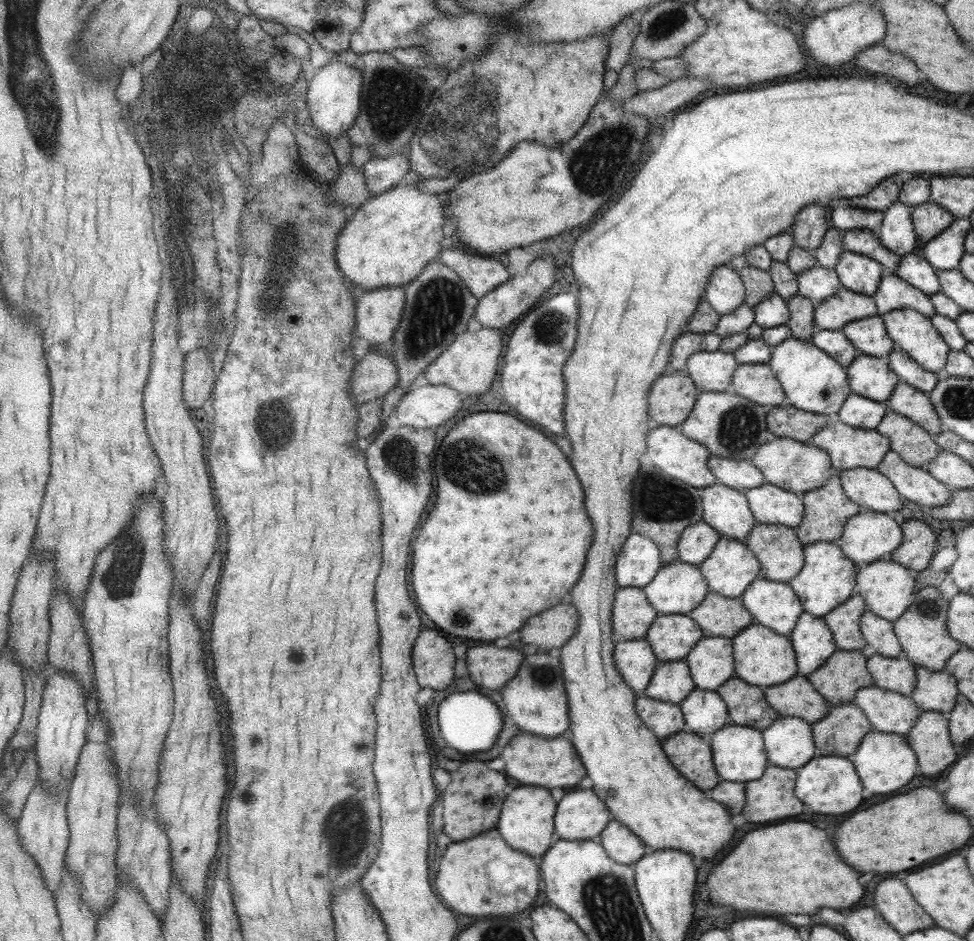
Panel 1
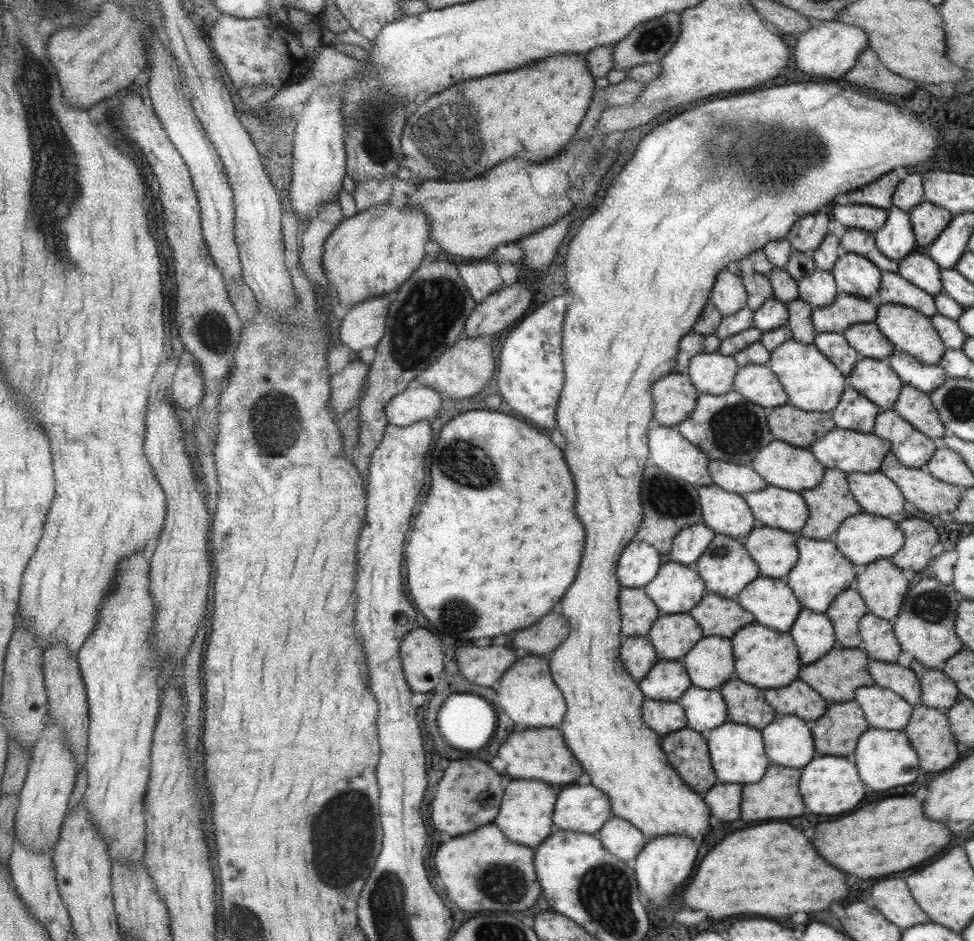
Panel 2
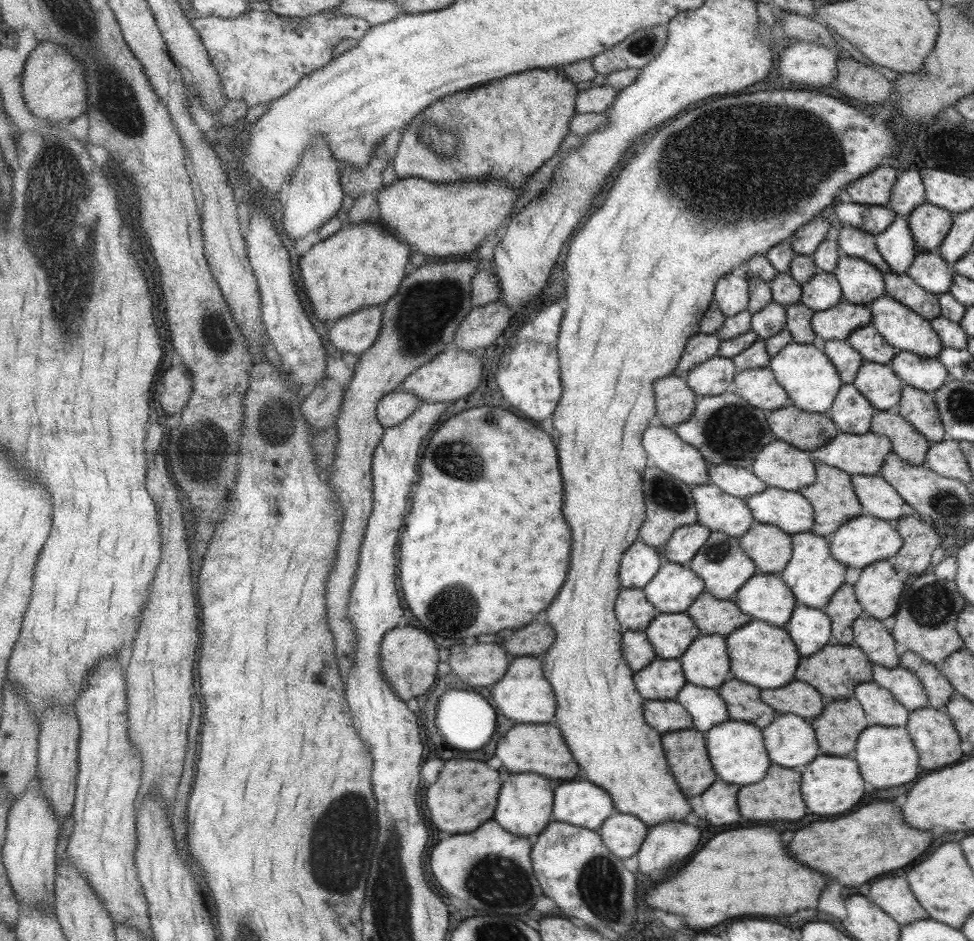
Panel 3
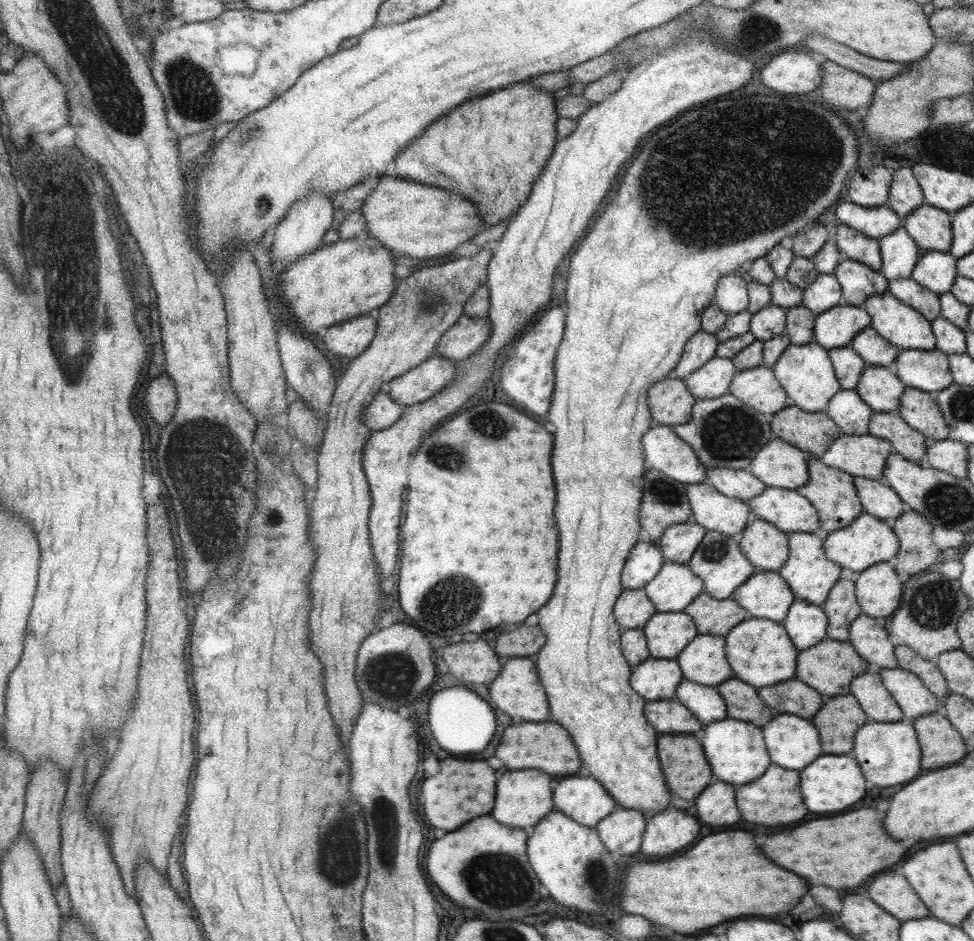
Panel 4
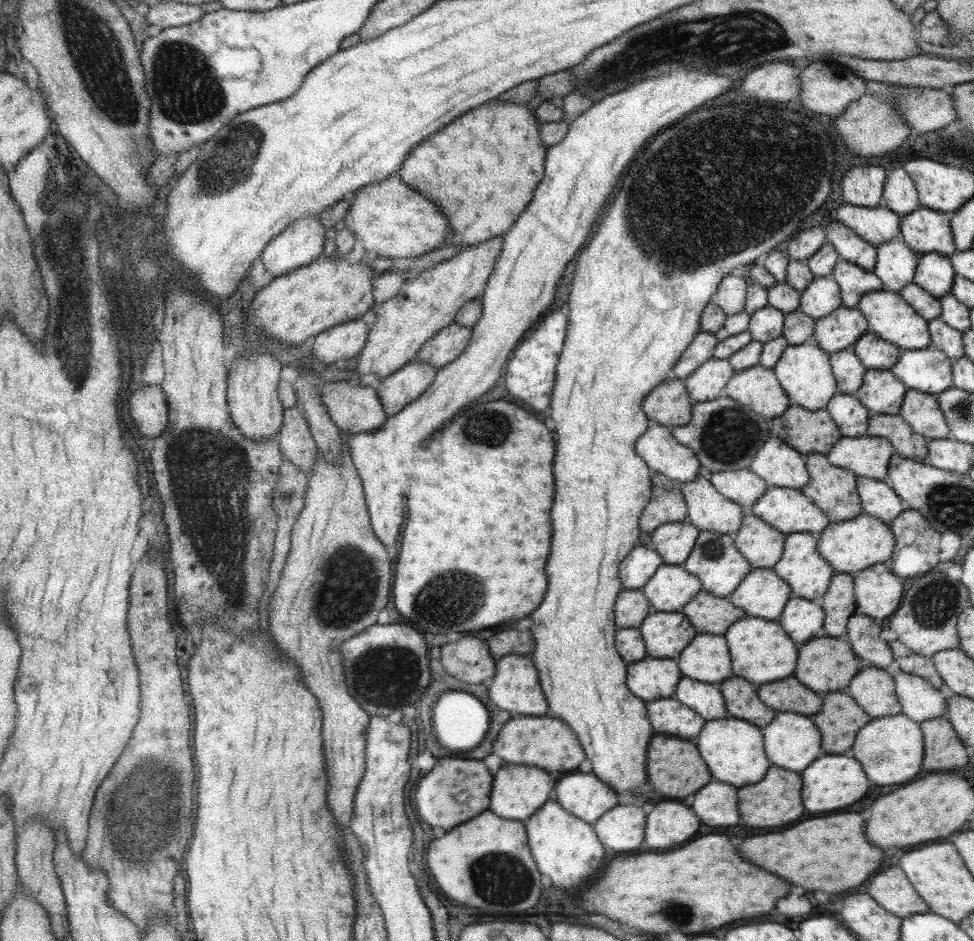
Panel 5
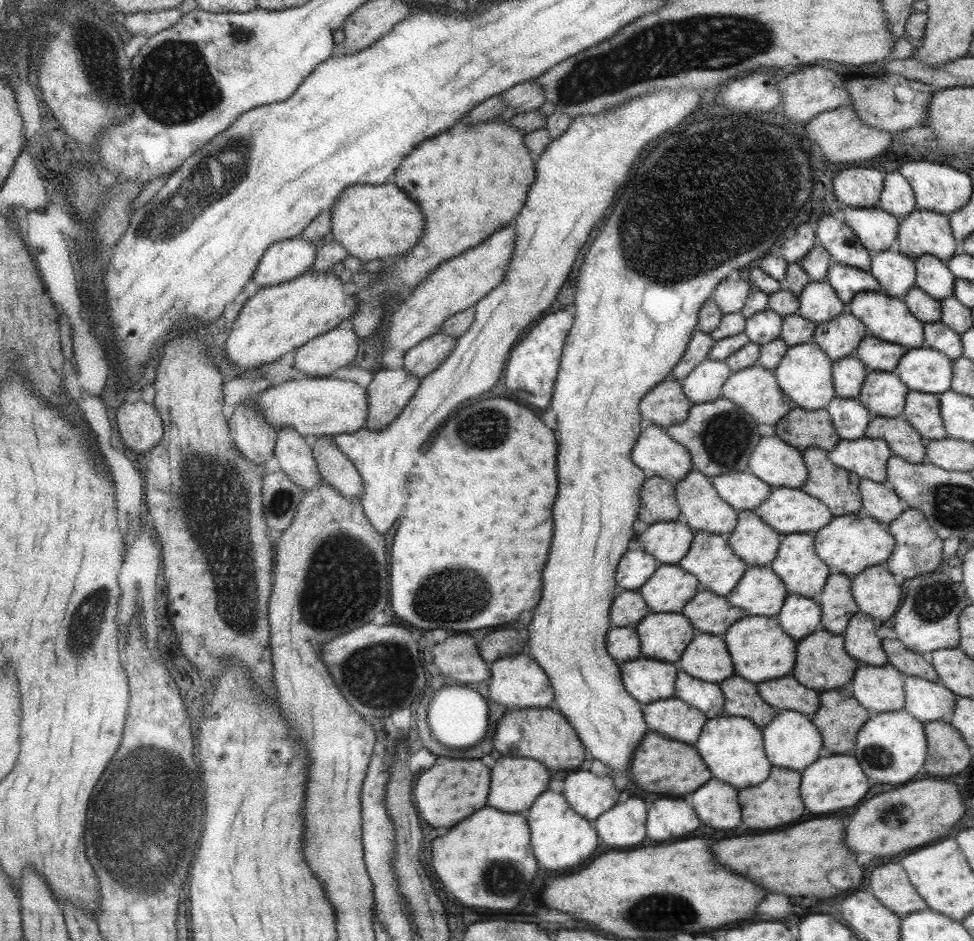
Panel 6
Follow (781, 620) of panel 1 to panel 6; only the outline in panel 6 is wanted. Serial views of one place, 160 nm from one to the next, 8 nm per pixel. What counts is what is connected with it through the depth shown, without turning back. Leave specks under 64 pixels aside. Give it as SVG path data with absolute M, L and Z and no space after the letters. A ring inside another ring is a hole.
M749 566L726 596L727 602L749 615L776 616L788 595L769 566Z

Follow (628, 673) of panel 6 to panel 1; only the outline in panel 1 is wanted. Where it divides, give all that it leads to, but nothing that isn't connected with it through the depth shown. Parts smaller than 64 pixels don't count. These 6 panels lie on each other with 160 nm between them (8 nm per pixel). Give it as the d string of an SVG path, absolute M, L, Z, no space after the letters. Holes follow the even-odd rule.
M684 660L659 662L643 696L678 705L694 689L689 667Z

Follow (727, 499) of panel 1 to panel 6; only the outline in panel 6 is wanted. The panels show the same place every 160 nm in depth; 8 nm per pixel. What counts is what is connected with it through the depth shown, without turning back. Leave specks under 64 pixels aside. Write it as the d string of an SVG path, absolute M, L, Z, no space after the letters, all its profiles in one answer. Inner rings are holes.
M690 470L674 482L674 497L680 510L679 520L684 522L692 531L705 531L713 534L730 534L736 525L736 511L731 508L713 488L713 485L704 474L699 471Z

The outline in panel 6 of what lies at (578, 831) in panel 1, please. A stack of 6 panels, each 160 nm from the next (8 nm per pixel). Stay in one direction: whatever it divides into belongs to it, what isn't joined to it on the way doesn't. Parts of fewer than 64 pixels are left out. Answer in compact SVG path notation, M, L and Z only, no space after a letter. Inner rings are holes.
M577 770L566 776L561 794L579 816L592 823L619 800L611 777L599 777L589 770Z

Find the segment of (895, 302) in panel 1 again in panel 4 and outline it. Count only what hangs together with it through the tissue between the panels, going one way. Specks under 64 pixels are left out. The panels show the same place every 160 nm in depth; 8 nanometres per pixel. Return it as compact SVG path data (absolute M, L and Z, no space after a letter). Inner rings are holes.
M911 277L889 280L888 286L888 293L891 296L900 300L903 304L910 306L913 310L920 312L927 320L932 321L934 318L940 316L938 295L923 288Z

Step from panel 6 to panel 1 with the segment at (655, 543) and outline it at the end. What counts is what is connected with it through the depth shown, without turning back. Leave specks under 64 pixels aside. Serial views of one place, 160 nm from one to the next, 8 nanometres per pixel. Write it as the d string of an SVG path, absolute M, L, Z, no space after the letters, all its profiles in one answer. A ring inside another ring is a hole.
M702 520L687 525L678 538L676 558L687 564L698 565L707 558L721 535Z

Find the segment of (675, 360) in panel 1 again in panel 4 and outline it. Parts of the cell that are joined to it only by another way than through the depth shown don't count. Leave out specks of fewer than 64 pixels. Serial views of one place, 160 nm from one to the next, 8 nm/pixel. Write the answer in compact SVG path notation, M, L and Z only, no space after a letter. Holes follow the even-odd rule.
M701 330L697 331L682 347L681 358L667 378L684 380L698 370L702 364L716 356L717 344L719 342L715 335Z

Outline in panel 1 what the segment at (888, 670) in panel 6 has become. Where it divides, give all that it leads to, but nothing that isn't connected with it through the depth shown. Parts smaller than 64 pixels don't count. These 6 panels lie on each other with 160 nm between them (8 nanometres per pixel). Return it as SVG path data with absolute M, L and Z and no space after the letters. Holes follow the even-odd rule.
M875 685L857 689L854 698L872 730L879 732L905 735L921 713L910 697Z

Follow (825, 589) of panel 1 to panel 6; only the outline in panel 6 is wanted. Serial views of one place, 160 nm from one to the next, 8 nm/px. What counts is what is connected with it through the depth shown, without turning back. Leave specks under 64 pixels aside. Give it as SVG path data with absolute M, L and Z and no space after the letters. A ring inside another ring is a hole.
M808 533L784 535L775 558L767 565L781 579L789 593L803 595L817 601L823 585L830 575L830 568L814 553L814 537Z

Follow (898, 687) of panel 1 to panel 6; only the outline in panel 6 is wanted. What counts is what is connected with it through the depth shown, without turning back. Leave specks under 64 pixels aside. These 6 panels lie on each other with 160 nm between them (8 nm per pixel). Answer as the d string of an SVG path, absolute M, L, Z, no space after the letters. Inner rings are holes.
M905 675L903 686L903 710L922 723L947 719L957 699L941 682L934 683L918 676Z

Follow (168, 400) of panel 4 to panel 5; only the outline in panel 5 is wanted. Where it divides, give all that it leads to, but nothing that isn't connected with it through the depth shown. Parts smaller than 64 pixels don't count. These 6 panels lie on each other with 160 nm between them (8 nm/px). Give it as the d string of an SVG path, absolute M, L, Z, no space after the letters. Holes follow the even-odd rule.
M144 384L127 400L133 426L145 438L157 438L169 420L167 401L159 385Z

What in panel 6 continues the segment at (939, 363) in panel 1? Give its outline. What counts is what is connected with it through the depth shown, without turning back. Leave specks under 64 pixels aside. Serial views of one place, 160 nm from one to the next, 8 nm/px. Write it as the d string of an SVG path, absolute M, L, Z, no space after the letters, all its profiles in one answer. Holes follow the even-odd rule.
M865 291L854 294L854 297L848 302L846 312L851 313L858 318L864 325L867 332L880 340L891 344L899 344L906 349L918 348L923 344L923 325L917 320L906 307L904 300L887 296L879 291Z

